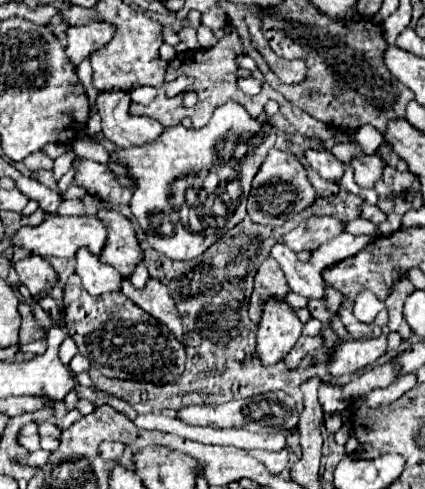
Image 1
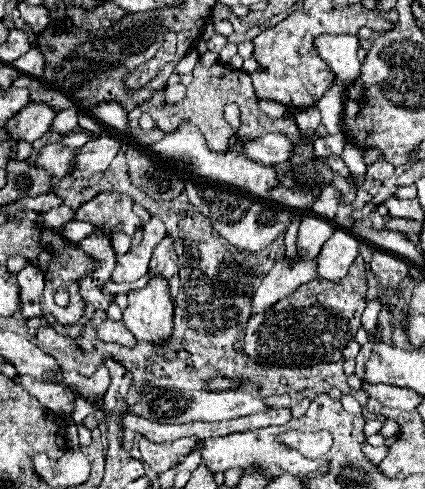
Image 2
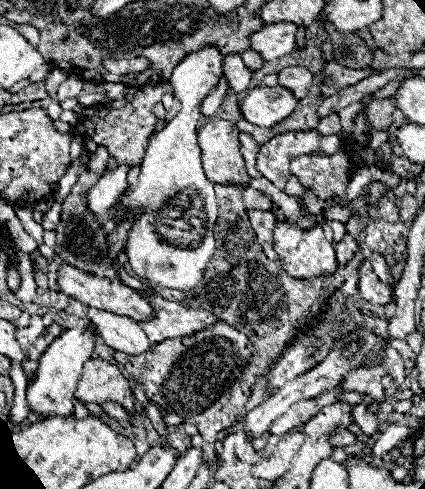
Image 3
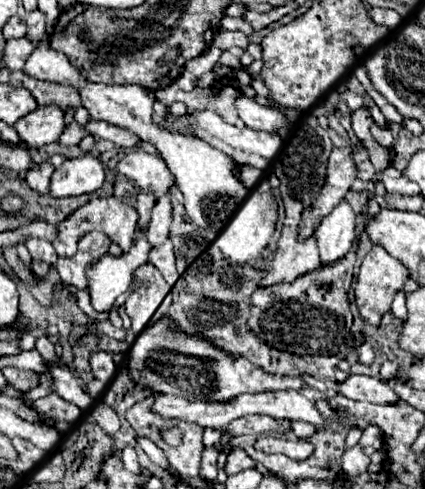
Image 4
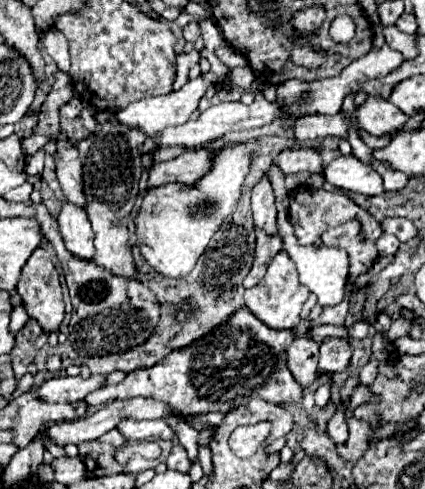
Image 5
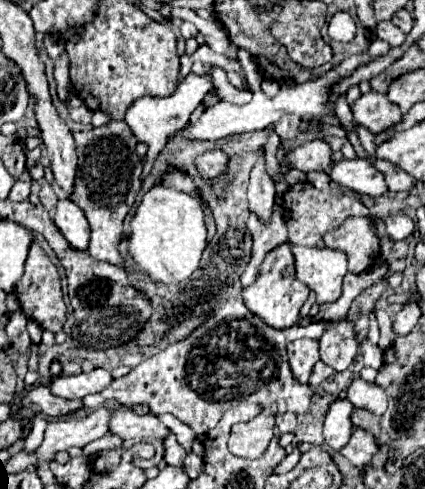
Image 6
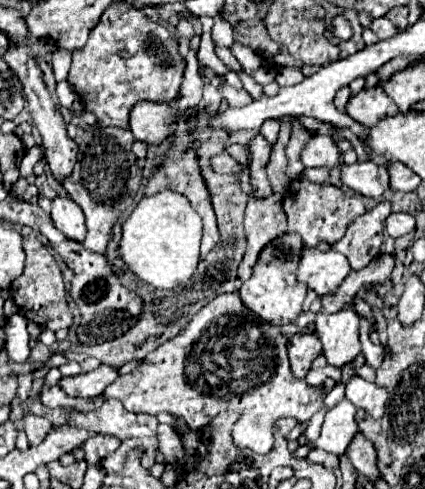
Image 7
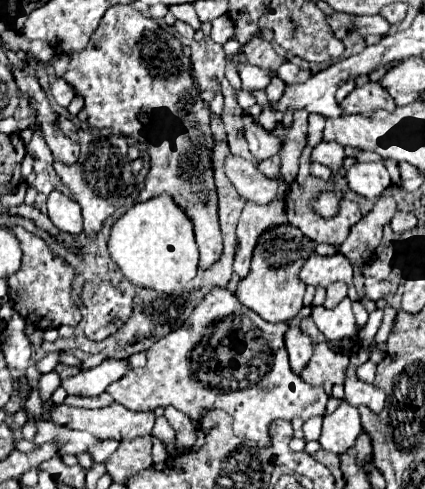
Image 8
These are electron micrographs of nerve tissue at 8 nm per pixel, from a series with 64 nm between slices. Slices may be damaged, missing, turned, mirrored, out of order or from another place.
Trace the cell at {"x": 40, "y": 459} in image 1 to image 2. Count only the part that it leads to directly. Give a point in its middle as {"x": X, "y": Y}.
{"x": 375, "y": 454}

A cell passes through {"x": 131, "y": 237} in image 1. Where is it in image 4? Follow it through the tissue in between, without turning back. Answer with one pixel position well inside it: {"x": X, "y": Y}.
{"x": 341, "y": 170}

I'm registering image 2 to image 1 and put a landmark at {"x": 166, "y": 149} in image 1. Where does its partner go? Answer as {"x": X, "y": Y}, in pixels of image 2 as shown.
{"x": 251, "y": 165}

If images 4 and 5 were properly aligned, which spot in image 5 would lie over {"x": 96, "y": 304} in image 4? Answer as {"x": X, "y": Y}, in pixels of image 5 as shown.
{"x": 337, "y": 296}

